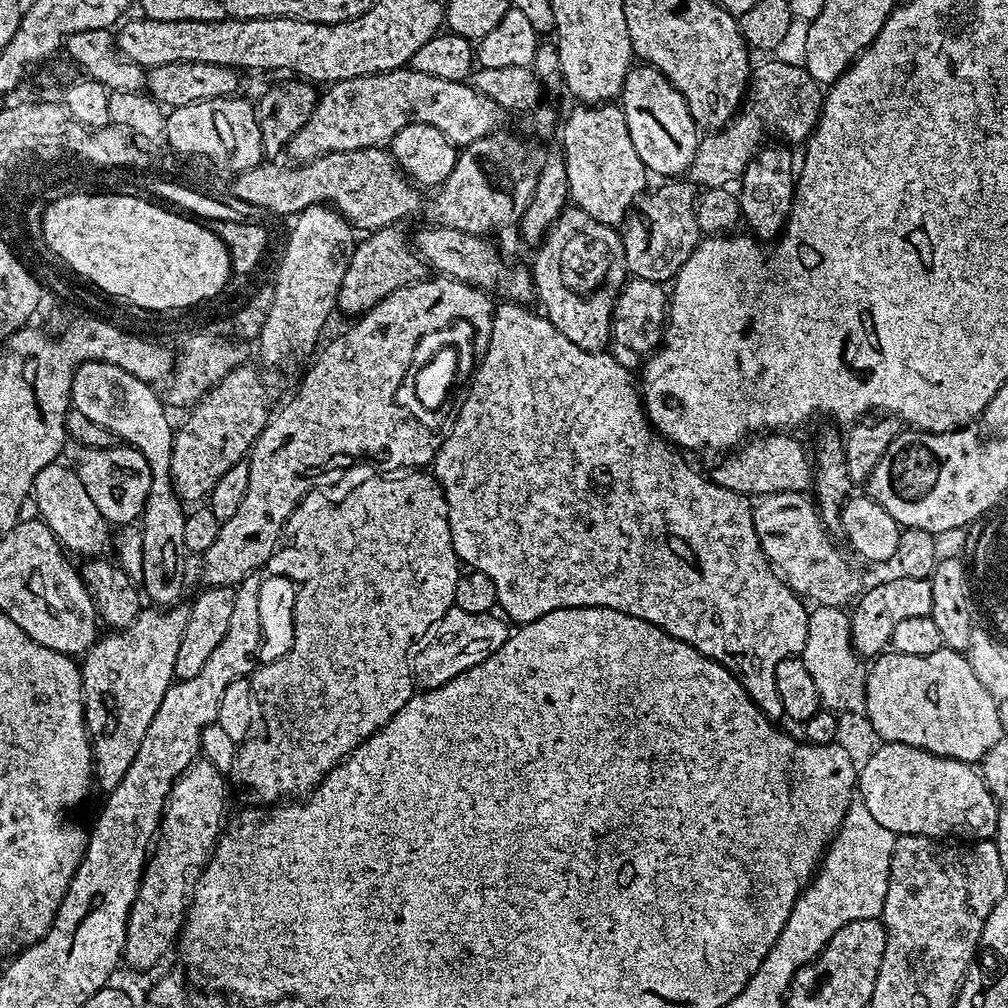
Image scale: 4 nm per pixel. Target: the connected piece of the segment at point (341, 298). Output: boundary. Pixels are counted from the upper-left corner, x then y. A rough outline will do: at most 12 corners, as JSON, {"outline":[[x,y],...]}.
{"outline":[[403,227],[352,249],[336,299],[351,318],[421,279]]}

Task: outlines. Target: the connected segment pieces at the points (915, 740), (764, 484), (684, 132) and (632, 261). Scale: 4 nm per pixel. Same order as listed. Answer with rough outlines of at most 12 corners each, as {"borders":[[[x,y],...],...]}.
{"borders":[[[888,650],[863,711],[881,741],[971,765],[1005,735],[964,652]],[[783,431],[747,439],[728,458],[747,496],[807,493],[814,464]],[[628,69],[626,130],[645,169],[683,177],[698,121],[658,69]],[[670,180],[640,202],[646,248],[623,229],[635,279],[666,284],[697,247],[697,185]]]}

